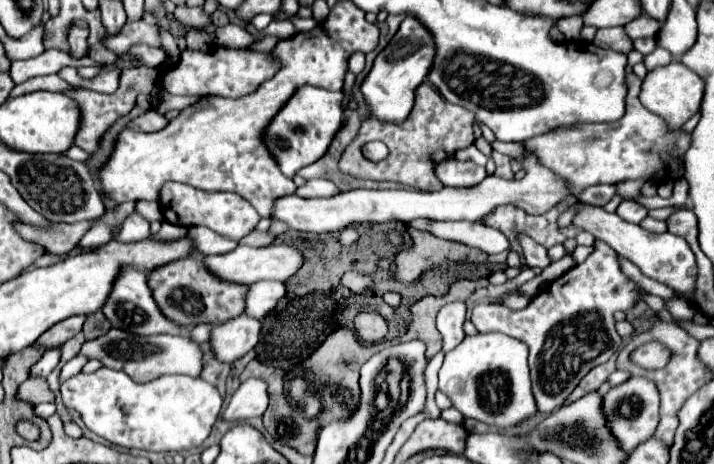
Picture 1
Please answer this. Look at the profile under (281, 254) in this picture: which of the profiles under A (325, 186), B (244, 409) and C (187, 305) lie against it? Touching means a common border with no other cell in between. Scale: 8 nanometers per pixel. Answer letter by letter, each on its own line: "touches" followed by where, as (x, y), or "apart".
A: apart
B: apart
C: touches (218, 277)

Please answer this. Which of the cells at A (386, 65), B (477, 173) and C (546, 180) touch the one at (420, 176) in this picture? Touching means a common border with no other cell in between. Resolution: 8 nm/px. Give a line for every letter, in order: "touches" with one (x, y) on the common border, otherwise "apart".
A: touches (409, 112)
B: touches (439, 165)
C: touches (423, 190)

